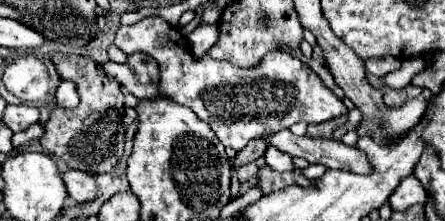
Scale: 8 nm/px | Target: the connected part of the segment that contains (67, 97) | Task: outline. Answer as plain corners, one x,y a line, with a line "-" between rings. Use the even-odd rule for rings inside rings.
62,80
58,90
56,90
56,102
62,108
76,108
80,98
78,98
78,90
74,86
72,80

